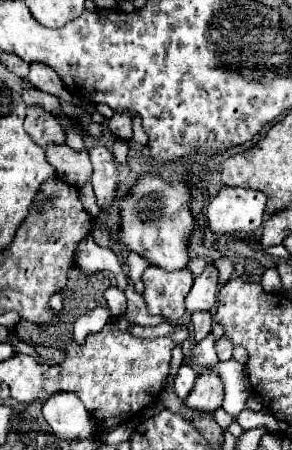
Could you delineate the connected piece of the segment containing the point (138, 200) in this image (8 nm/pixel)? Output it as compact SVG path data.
M190 164L188 172L176 180L166 182L158 174L142 174L128 194L120 200L120 244L128 252L136 252L150 264L162 270L182 270L188 266L188 244L194 230L194 216L190 210L192 192L198 180L204 180L210 170L204 164Z

